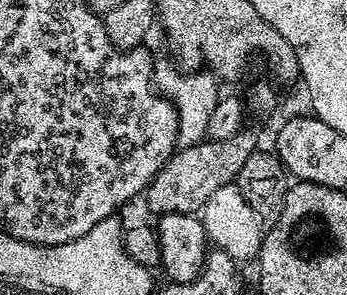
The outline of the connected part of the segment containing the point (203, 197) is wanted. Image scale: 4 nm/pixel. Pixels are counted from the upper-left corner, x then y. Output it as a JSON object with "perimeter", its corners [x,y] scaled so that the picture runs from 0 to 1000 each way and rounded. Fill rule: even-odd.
{"perimeter":[[[706,434],[686,444],[674,461],[651,475],[585,475],[559,485],[556,495],[522,492],[478,542],[458,583],[432,610],[427,641],[415,647],[412,681],[427,681],[427,698],[450,732],[467,725],[562,725],[585,715],[594,678],[628,651],[628,637],[671,627],[697,583],[697,556],[723,522],[738,519],[744,485],[720,447]]]}

